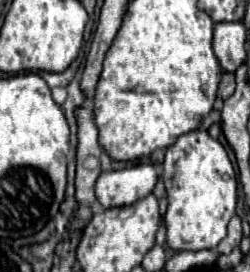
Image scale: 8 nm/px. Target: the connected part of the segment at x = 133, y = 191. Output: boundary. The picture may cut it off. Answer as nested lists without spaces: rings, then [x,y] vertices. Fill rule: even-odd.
[[[136,164],[124,170],[102,172],[96,182],[96,198],[104,208],[128,206],[150,194],[156,180],[158,176],[152,164]]]

